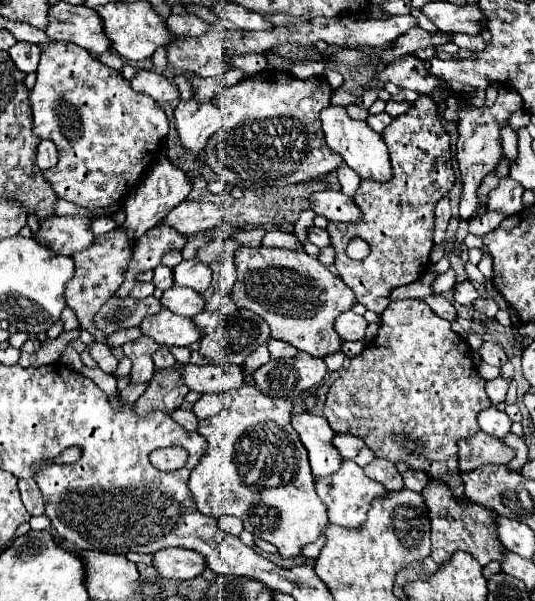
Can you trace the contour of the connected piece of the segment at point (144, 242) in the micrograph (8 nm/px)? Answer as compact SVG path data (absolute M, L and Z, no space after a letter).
M158 224L156 228L148 230L136 242L132 260L130 260L130 264L126 268L126 274L124 274L124 282L114 296L128 298L130 290L136 284L138 274L142 274L146 270L154 270L160 264L160 258L162 258L164 252L168 252L172 248L184 248L184 242L186 242L184 234L180 234L174 228L168 228L164 224Z

